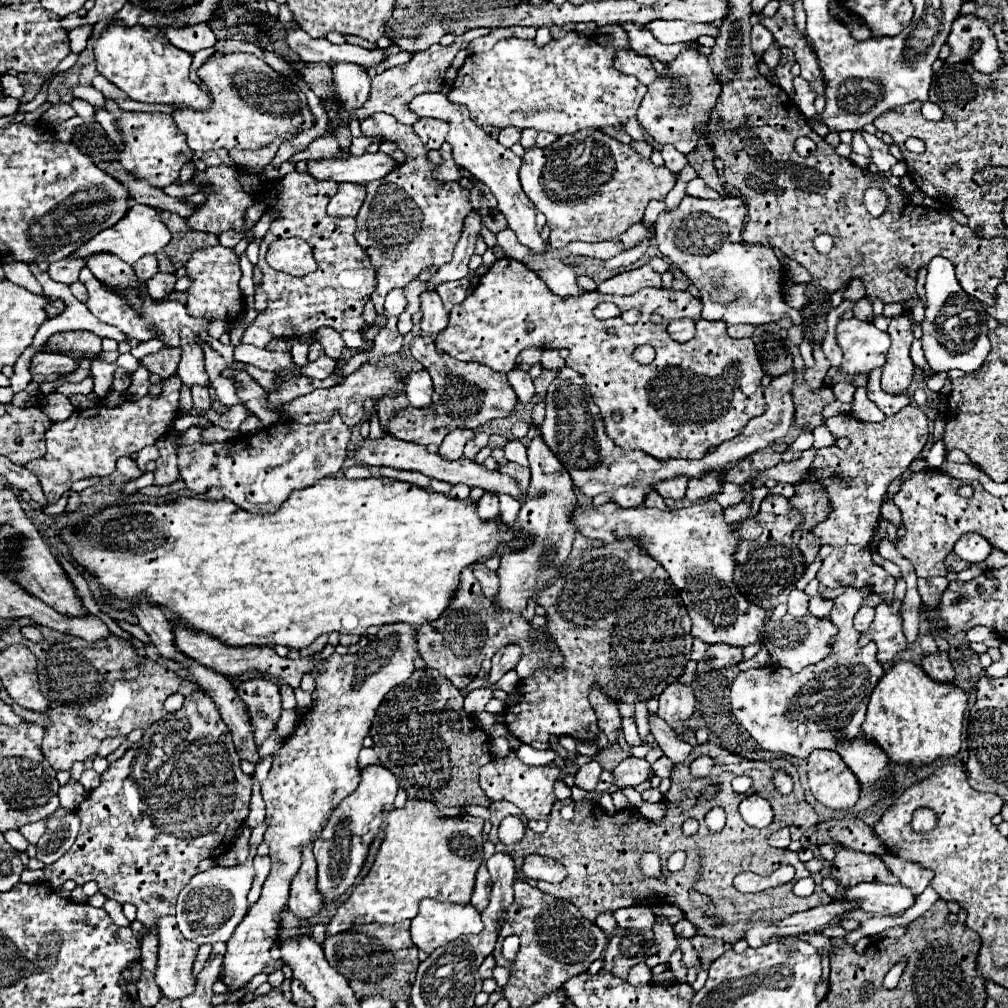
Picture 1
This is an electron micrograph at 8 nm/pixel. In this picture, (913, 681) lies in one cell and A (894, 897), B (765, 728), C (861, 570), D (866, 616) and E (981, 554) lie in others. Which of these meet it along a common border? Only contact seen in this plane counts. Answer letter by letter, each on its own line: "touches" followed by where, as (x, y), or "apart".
A: apart
B: touches (868, 701)
C: apart
D: apart
E: apart

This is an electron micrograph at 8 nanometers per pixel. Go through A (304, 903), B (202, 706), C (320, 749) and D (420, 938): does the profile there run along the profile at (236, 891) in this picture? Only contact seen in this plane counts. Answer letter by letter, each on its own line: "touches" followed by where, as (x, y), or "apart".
A: apart
B: touches (175, 915)
C: touches (239, 923)
D: apart

